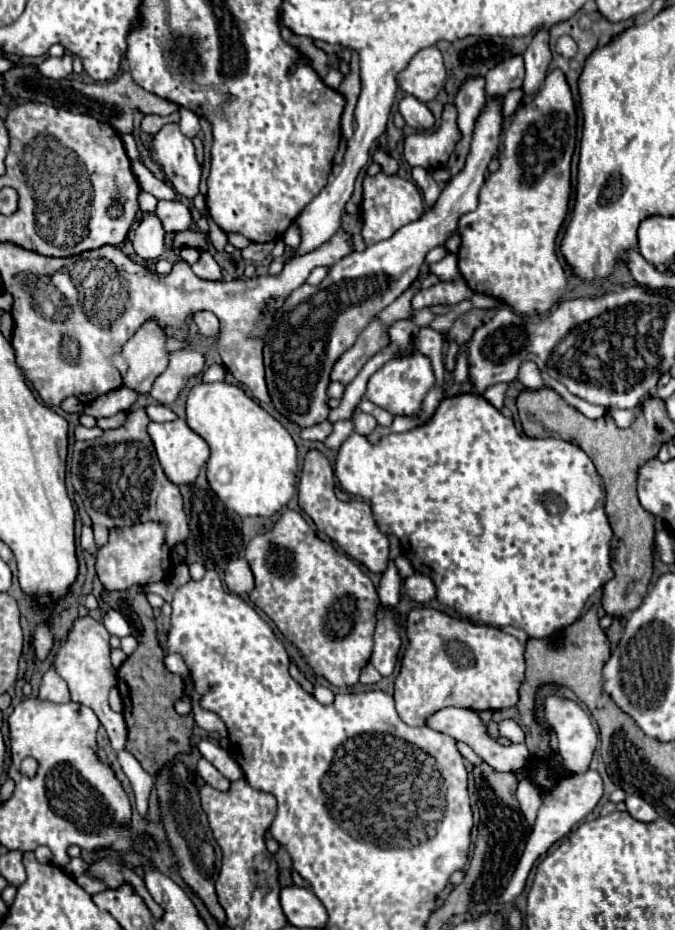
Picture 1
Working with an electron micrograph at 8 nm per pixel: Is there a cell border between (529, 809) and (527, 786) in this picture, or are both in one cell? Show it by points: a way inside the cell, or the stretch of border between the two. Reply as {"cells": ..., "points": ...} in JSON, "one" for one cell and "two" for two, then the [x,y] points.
{"cells":"one","points":[[526,798]]}

